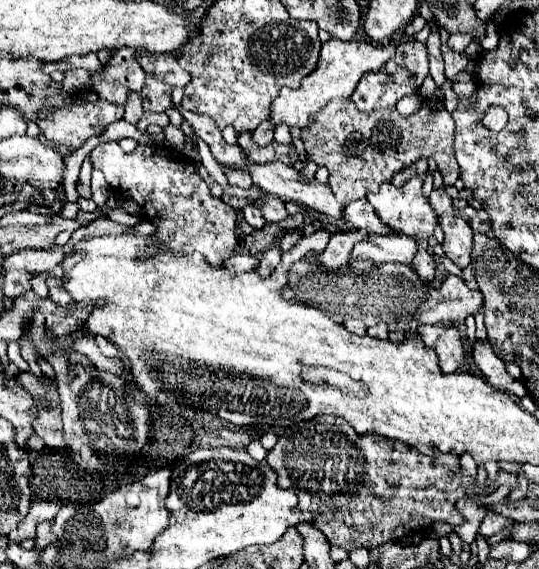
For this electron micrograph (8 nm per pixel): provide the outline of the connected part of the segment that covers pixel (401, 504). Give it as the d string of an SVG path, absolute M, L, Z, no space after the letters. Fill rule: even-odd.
M316 415L314 419L296 423L278 437L274 449L268 451L266 463L278 475L278 487L294 489L298 495L298 511L312 511L314 513L314 527L326 535L330 545L342 547L346 551L356 547L374 549L388 541L408 539L414 533L428 529L436 521L446 521L450 525L464 523L464 515L456 509L458 499L478 499L480 495L488 495L488 485L482 489L476 487L476 479L466 475L460 467L460 457L452 453L440 453L438 449L434 455L424 455L416 447L408 447L402 441L366 433L360 435L354 431L350 423L342 417L334 415Z

